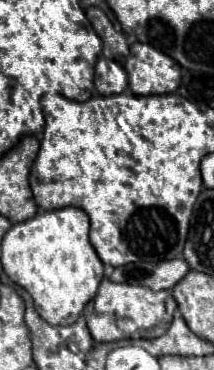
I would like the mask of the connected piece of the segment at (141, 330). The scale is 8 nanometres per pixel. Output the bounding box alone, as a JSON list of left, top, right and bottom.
[84,279,178,341]

